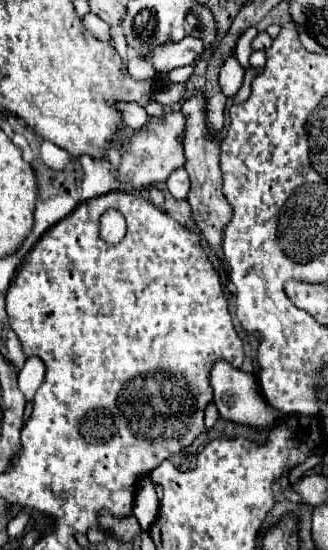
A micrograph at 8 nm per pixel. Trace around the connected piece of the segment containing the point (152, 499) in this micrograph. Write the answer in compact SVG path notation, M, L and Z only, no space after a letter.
M147 475L139 481L139 491L137 491L137 497L135 497L133 515L137 517L141 529L149 531L157 513L159 513L159 497L157 497L157 491L155 491L151 477Z

